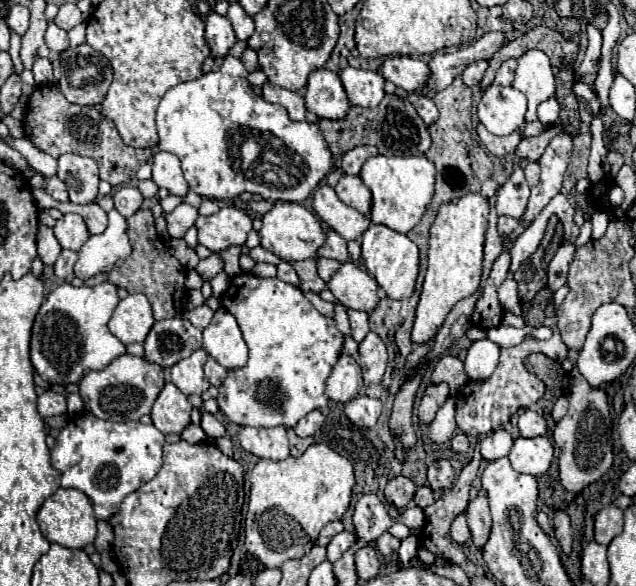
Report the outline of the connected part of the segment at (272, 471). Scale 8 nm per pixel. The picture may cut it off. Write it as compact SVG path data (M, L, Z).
M312 444L300 458L288 456L282 462L260 460L250 472L250 482L252 482L250 502L244 522L246 550L252 556L256 556L266 568L280 568L286 560L302 558L304 554L308 554L310 548L316 544L320 530L328 522L342 518L342 514L350 506L350 496L354 488L354 470L344 456L336 454L326 444Z

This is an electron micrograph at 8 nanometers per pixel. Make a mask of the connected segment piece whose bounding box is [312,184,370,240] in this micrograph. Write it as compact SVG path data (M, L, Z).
M322 184L314 190L312 206L314 212L322 218L322 222L334 228L346 240L358 240L370 226L370 220L364 214L340 202L334 188L330 188L328 184Z

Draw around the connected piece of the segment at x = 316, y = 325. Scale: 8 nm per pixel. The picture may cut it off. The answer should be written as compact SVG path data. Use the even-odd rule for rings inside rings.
M240 272L220 296L220 306L236 318L250 350L248 364L228 372L218 388L216 400L228 420L254 428L292 428L308 412L328 404L326 380L342 352L344 336L332 318L322 316L304 298L300 288L280 278L258 278L250 272Z

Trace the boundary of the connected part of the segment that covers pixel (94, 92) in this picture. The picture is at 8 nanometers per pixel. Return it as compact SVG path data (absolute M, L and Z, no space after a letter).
M80 44L76 48L68 48L52 58L54 66L54 78L62 94L68 102L80 104L80 106L96 106L104 100L108 86L112 82L112 68L110 62L96 50L92 50L88 44Z

